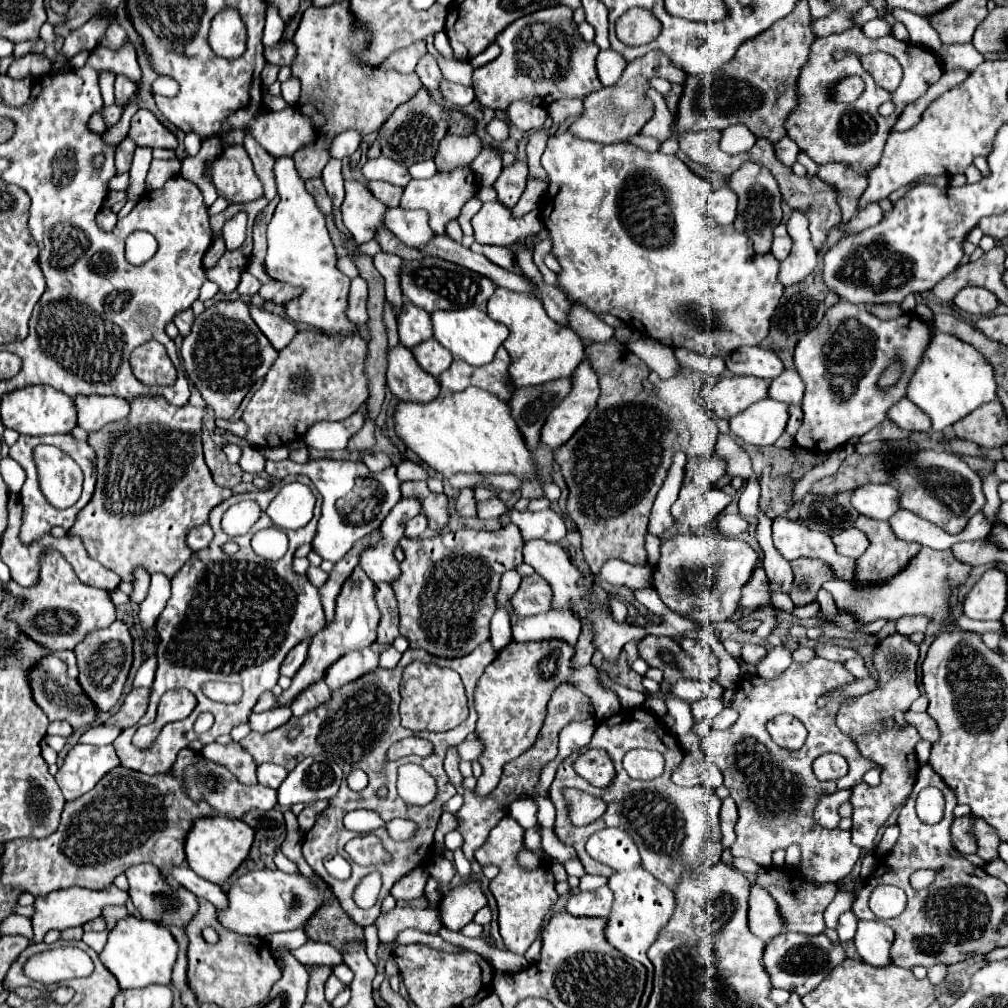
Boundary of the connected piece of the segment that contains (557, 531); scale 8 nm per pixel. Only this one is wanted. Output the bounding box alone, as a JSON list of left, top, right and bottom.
[503,505,567,541]

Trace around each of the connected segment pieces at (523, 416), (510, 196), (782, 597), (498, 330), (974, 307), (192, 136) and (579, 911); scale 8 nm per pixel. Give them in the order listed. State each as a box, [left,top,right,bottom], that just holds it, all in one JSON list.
[[509,377,571,449],[495,161,527,207],[771,593,791,613],[431,307,509,367],[953,287,999,315],[184,133,201,156],[567,885,613,917]]

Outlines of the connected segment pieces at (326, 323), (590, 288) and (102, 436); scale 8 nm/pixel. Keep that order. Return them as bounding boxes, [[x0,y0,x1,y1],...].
[[265,157,357,337],[541,131,783,357],[67,397,233,579]]

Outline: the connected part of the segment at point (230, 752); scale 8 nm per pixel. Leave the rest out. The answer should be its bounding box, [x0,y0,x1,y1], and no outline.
[203,743,258,785]

